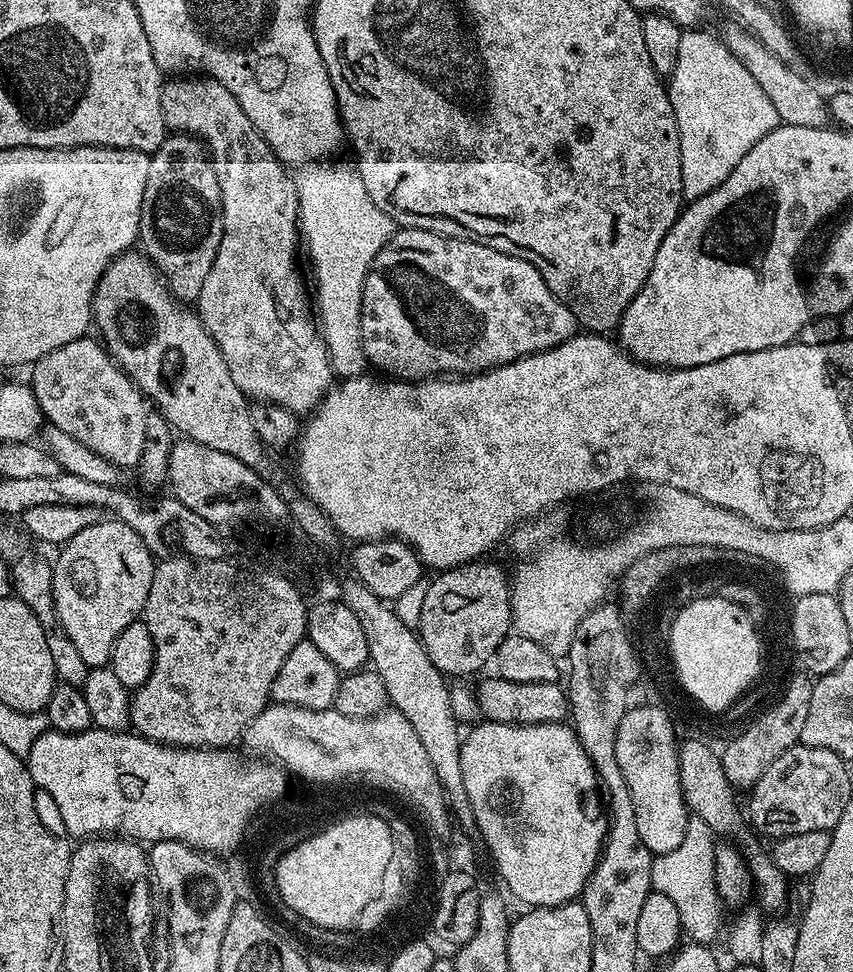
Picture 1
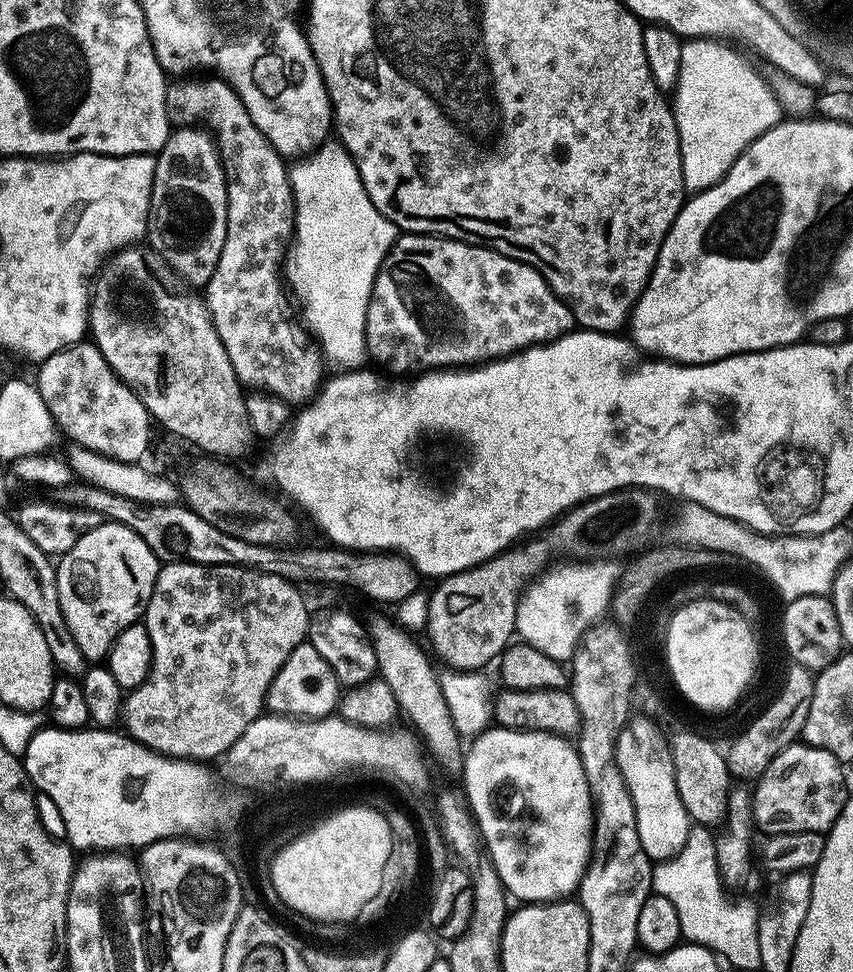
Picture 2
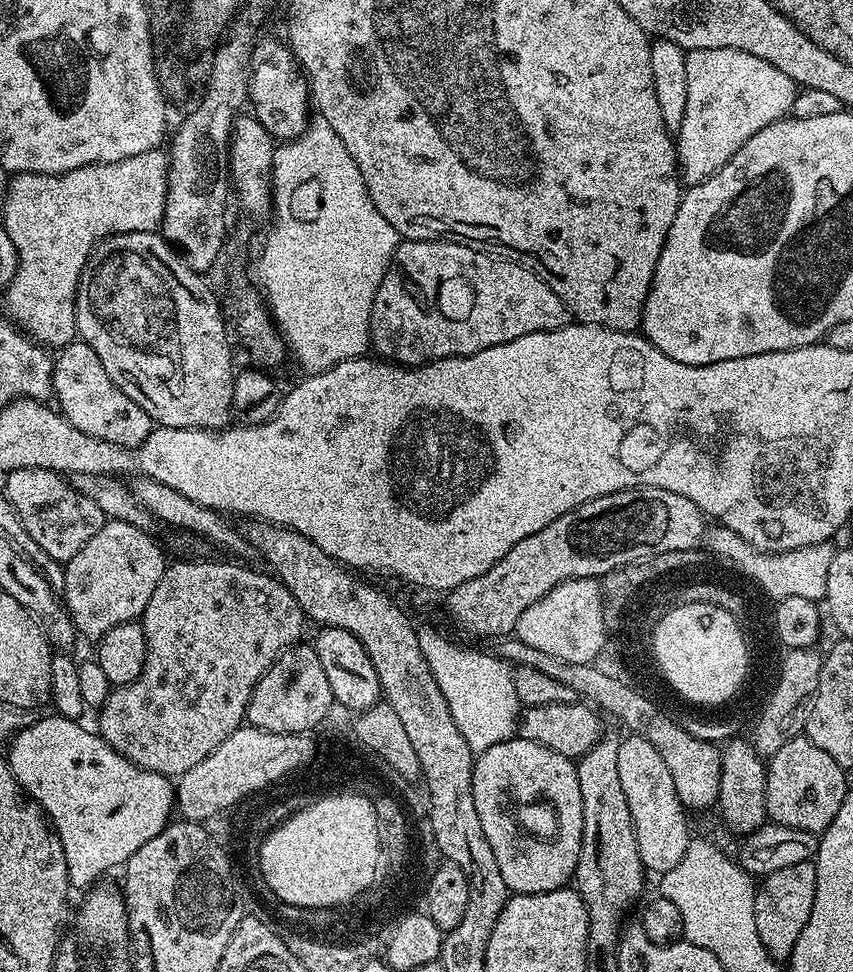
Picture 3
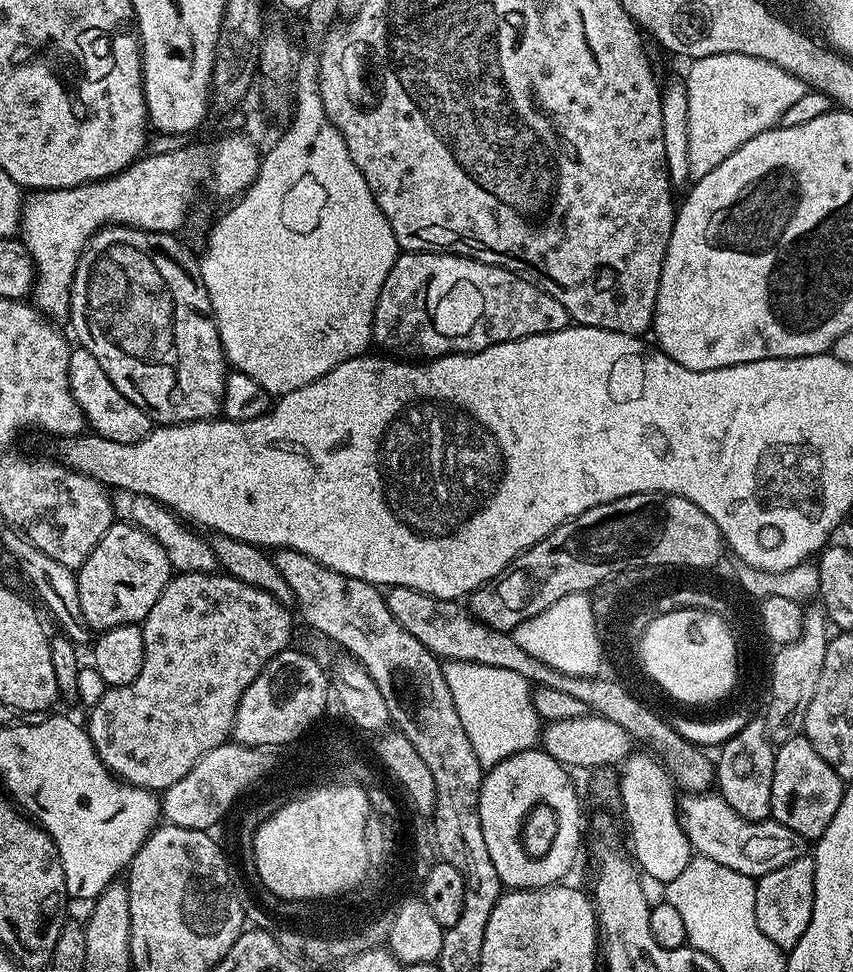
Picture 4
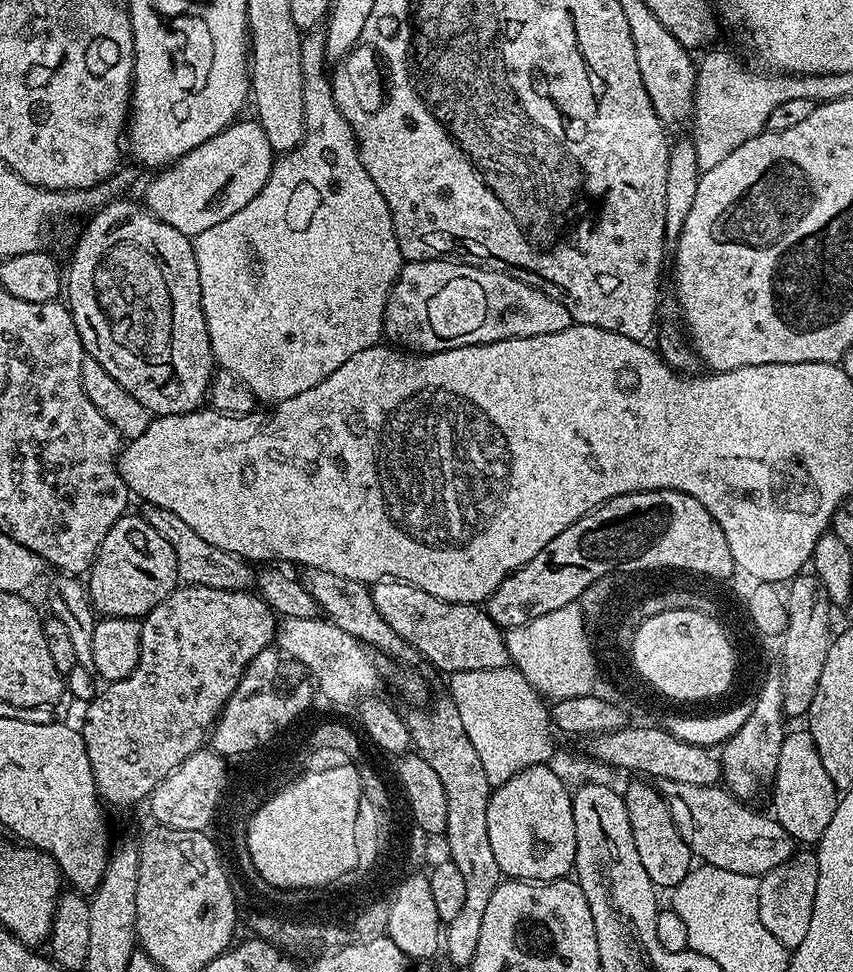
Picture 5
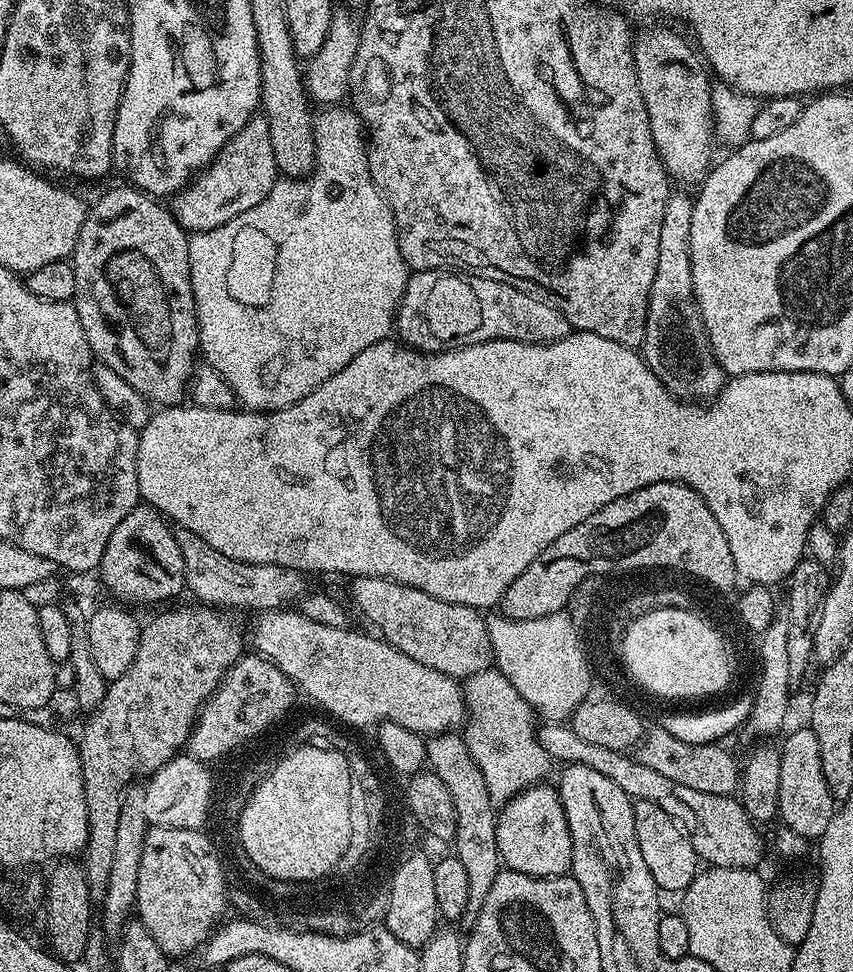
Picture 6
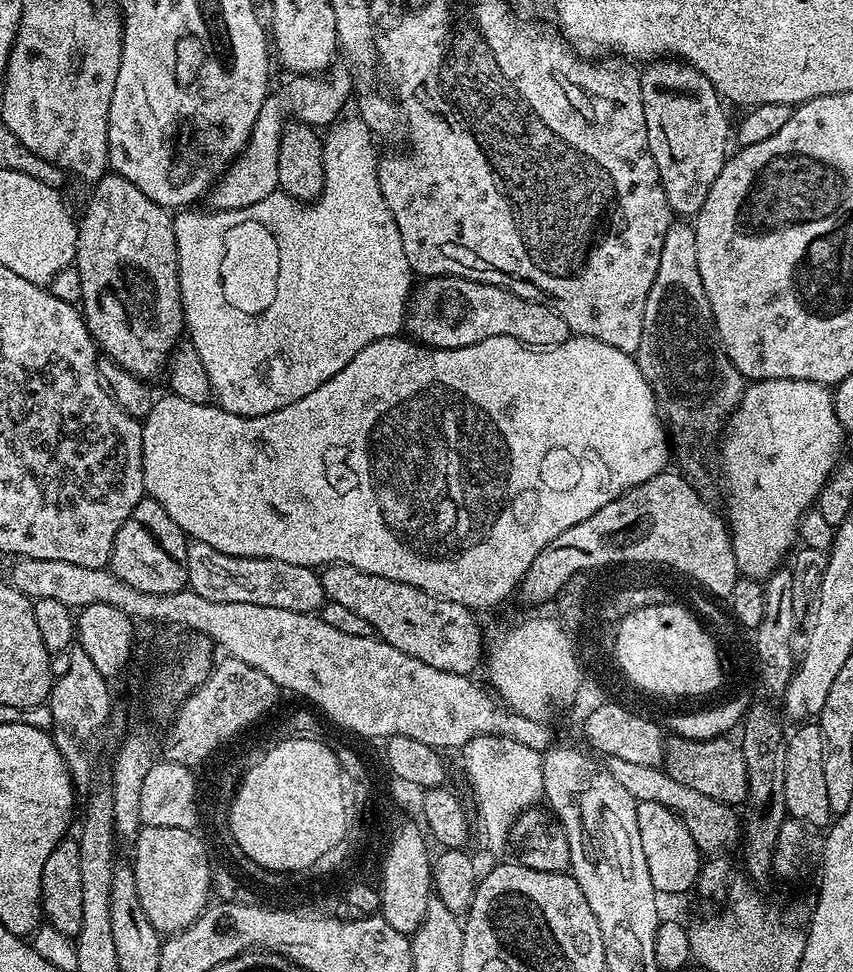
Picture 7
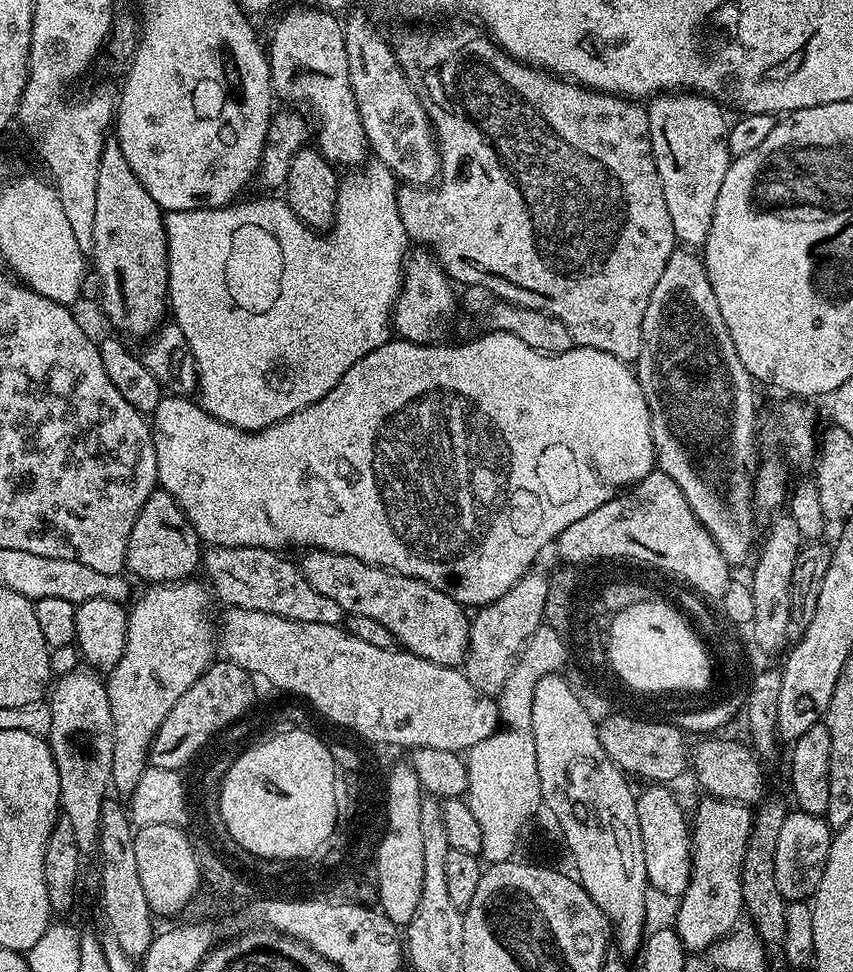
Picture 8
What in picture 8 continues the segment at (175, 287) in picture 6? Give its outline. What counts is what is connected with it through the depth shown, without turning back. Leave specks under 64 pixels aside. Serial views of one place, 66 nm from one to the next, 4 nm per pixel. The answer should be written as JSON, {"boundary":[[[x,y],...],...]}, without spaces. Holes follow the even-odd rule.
{"boundary":[[[115,142],[105,143],[98,162],[98,194],[94,194],[90,264],[96,267],[100,283],[100,308],[117,333],[147,338],[165,323],[170,305],[164,217],[154,198],[134,178],[134,170],[130,170],[120,147]]]}

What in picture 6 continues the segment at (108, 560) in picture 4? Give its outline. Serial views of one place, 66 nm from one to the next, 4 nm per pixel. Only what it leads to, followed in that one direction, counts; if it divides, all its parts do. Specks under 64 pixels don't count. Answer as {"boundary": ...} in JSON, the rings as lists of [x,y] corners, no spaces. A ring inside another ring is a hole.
{"boundary":[[[137,506],[134,510],[130,510],[130,514],[126,514],[126,518],[122,518],[122,522],[118,522],[118,526],[114,530],[114,534],[110,534],[110,542],[106,542],[106,554],[102,554],[102,562],[98,569],[101,585],[105,589],[108,588],[116,596],[121,596],[123,603],[128,606],[136,606],[132,604],[160,604],[163,600],[172,600],[179,592],[185,591],[184,587],[184,567],[182,566],[182,550],[178,550],[178,542],[176,541],[176,533],[173,525],[169,523],[165,517],[161,516],[155,508],[147,506]]]}

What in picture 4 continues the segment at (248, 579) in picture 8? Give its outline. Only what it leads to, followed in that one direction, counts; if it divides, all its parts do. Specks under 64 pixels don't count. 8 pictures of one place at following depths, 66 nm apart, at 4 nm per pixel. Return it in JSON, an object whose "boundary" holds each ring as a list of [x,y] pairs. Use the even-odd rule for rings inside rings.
{"boundary":[[[116,490],[111,493],[112,515],[117,521],[133,524],[150,534],[166,550],[173,569],[182,572],[216,572],[218,561],[211,543],[198,536],[181,517],[164,504],[159,504],[146,494],[134,494],[134,490]]]}

